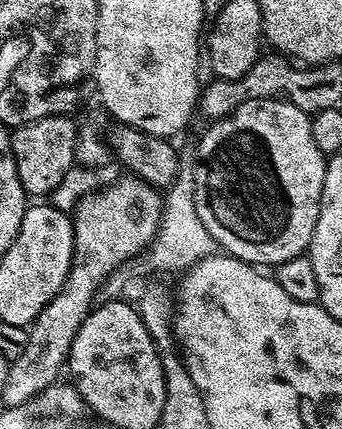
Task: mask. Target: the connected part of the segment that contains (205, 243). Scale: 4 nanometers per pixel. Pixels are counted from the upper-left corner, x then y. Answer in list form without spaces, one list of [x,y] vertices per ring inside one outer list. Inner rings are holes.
[[[189,140],[183,146],[181,144],[176,152],[178,154],[178,174],[174,183],[166,191],[158,234],[145,251],[139,252],[134,258],[122,263],[113,274],[107,276],[92,300],[96,307],[108,304],[112,300],[134,297],[144,282],[162,277],[159,276],[161,274],[182,273],[196,262],[214,255],[217,248],[216,242],[209,234],[209,230],[205,229],[196,208],[196,184],[200,168],[198,141]]]

